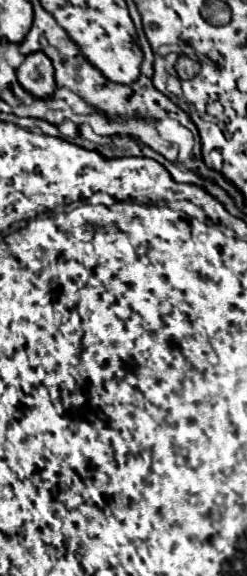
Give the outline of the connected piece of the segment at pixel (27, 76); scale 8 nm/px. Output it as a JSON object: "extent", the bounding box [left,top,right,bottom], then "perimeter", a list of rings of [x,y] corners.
{"extent":[17,53,57,97],"perimeter":[[[31,53],[25,57],[17,69],[17,81],[27,93],[33,93],[35,97],[53,97],[57,89],[53,65],[43,53]]]}

